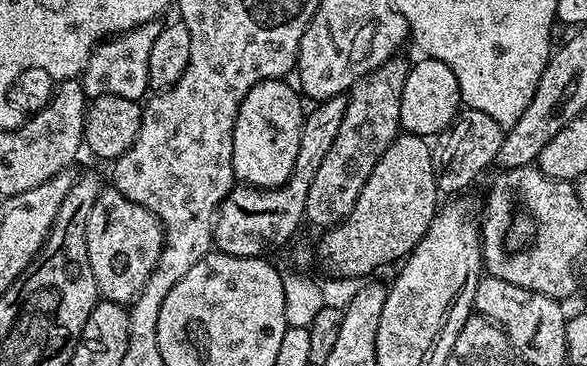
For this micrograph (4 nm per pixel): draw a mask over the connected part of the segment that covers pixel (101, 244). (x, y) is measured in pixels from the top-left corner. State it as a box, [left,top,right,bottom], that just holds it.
[86,188,163,302]

